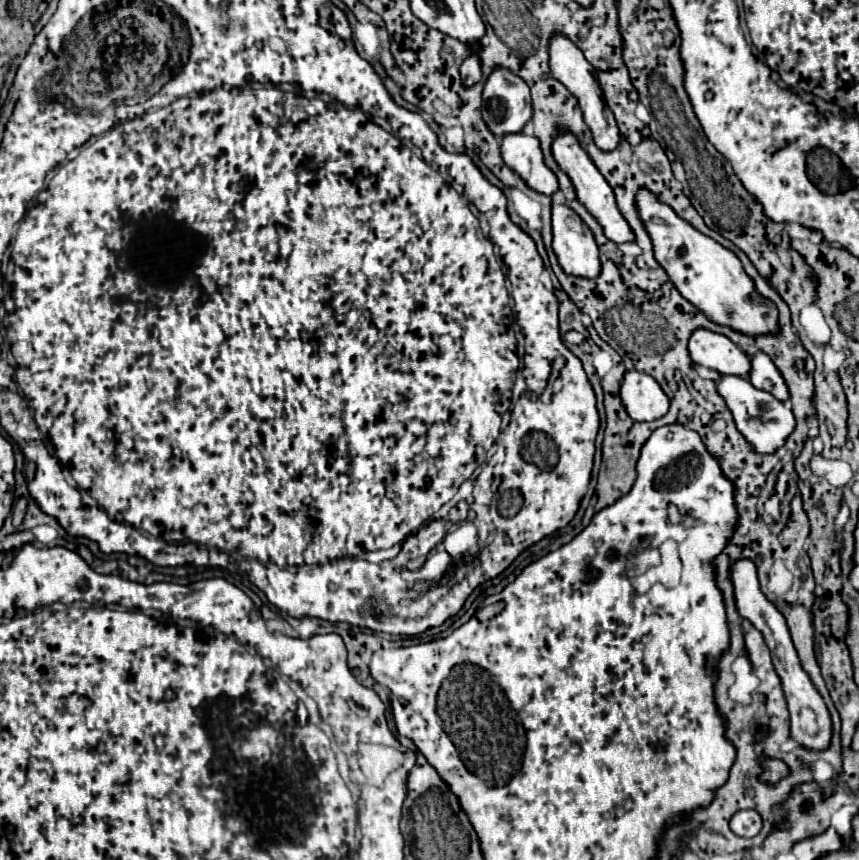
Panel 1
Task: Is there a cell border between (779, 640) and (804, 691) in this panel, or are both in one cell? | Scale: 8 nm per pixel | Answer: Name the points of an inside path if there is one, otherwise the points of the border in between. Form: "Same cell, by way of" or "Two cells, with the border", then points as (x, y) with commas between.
Same cell, by way of (789, 668)

